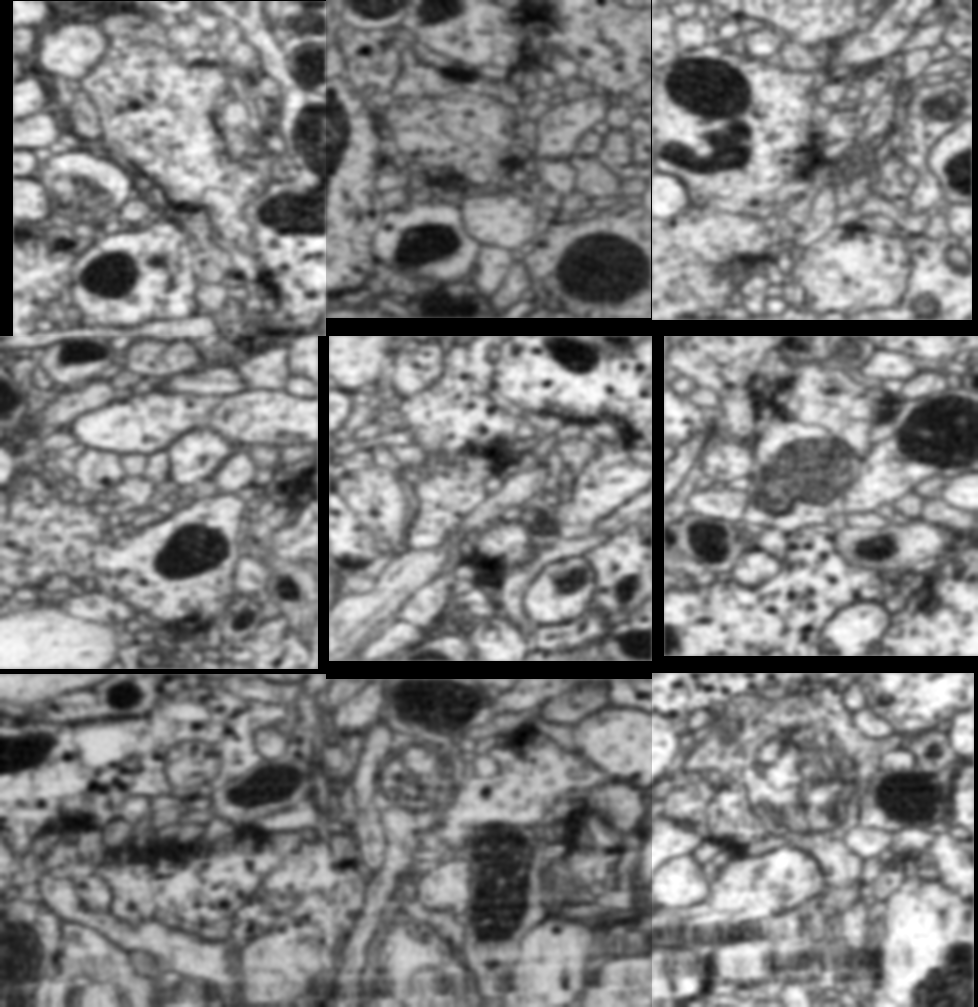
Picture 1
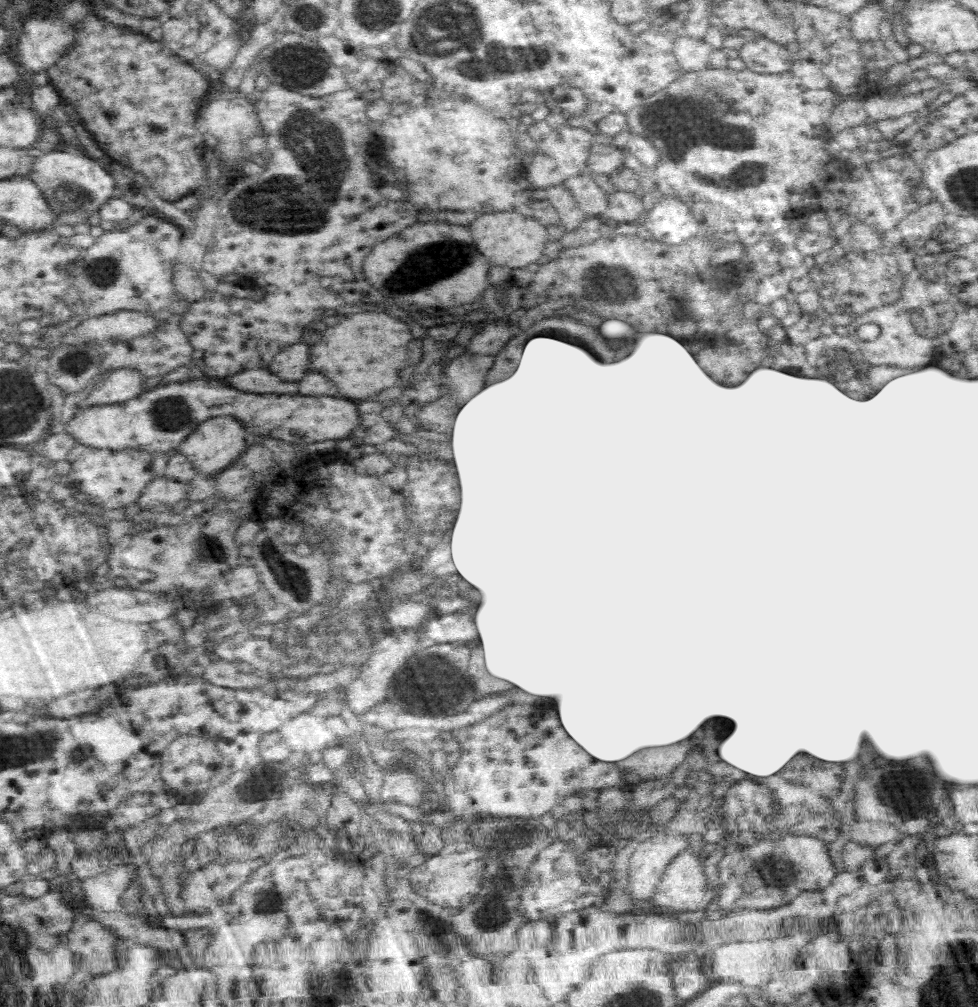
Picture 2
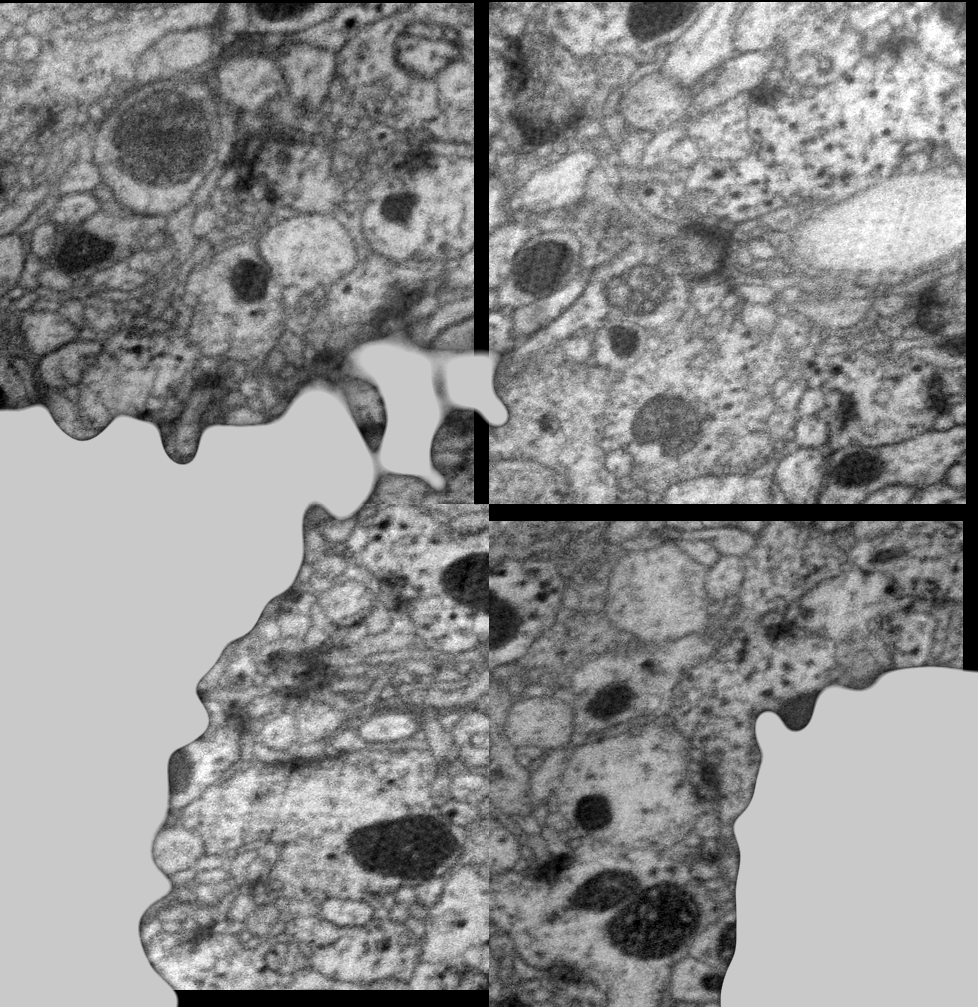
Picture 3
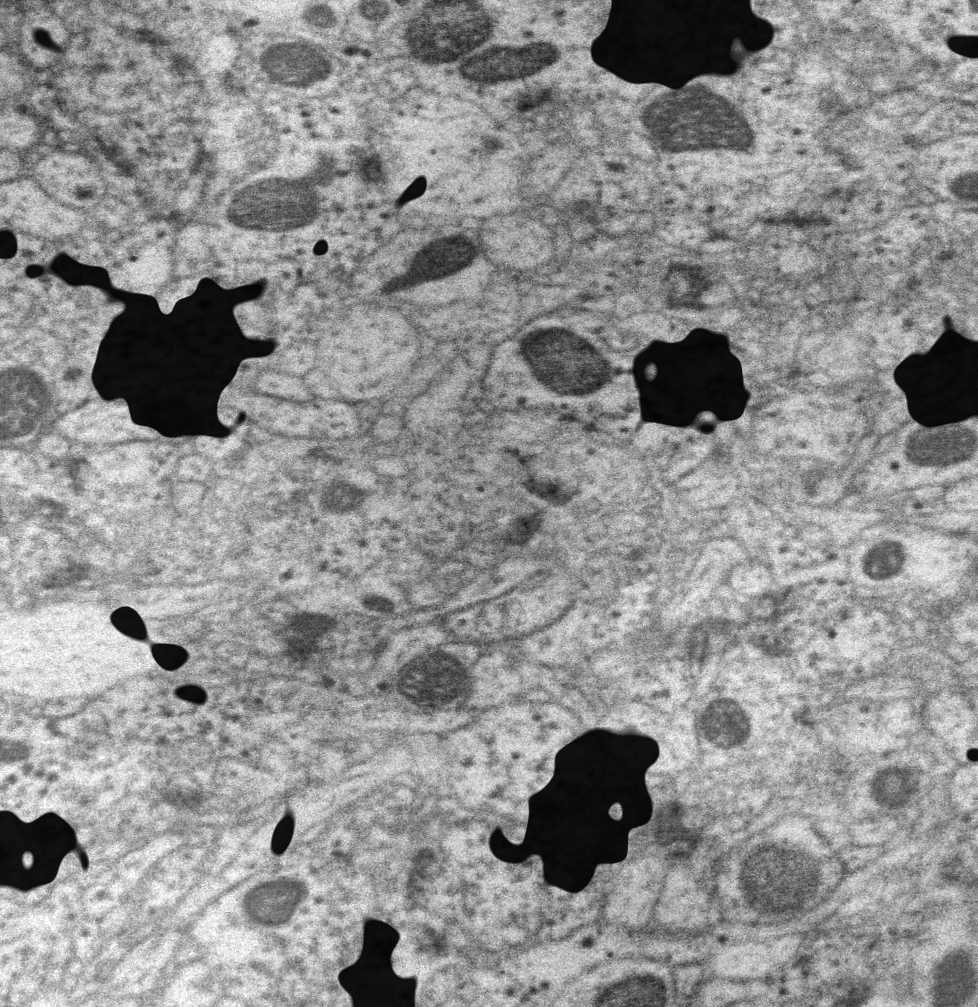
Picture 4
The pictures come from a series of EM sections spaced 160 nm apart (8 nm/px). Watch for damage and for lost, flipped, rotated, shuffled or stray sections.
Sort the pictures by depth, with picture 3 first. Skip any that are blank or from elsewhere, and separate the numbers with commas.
3, 4, 2, 1

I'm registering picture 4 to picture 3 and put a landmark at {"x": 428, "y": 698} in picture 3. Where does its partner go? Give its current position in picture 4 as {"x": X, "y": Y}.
{"x": 648, "y": 263}

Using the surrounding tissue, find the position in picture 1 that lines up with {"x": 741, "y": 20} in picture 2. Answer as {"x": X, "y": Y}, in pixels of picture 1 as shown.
{"x": 735, "y": 4}

